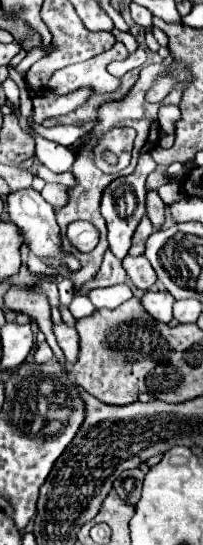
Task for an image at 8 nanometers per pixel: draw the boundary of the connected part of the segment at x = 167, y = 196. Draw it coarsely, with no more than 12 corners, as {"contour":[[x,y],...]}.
{"contour":[[175,182],[161,186],[161,200],[167,206],[183,200],[181,186]]}

